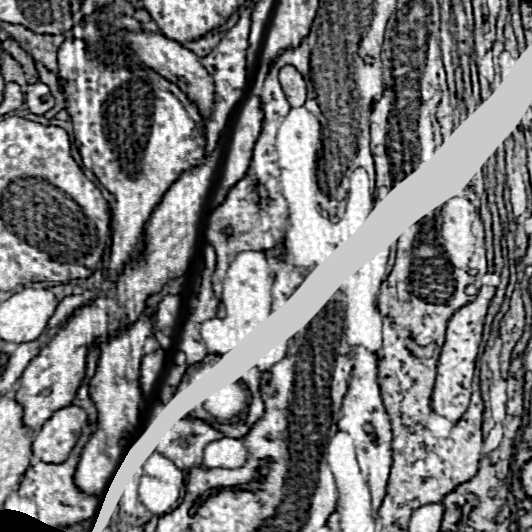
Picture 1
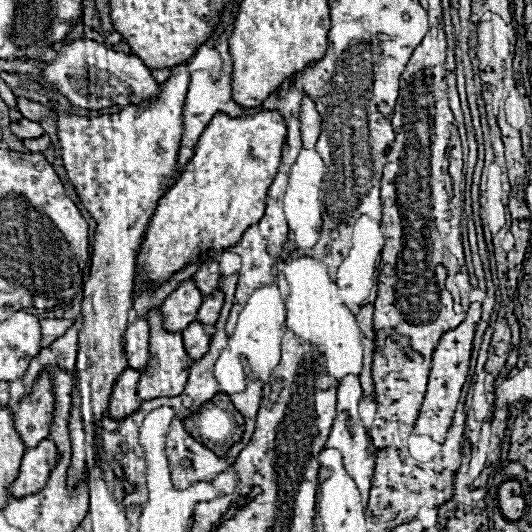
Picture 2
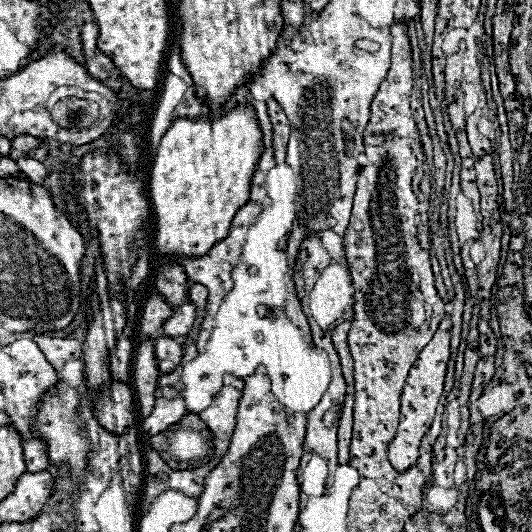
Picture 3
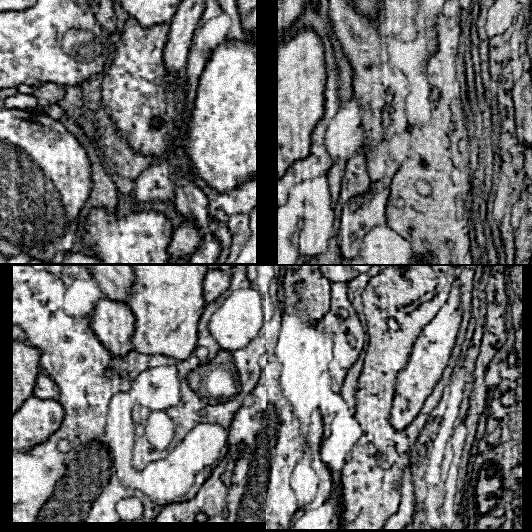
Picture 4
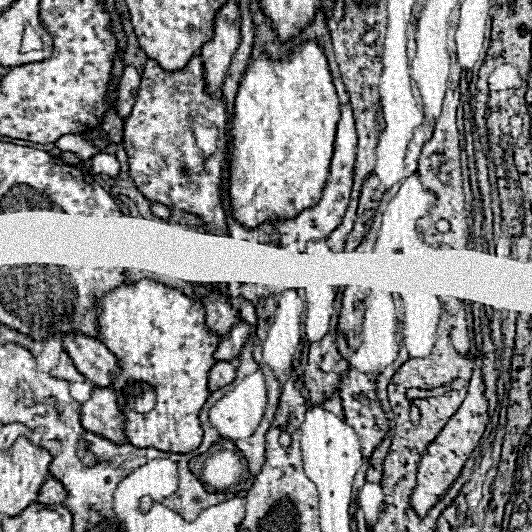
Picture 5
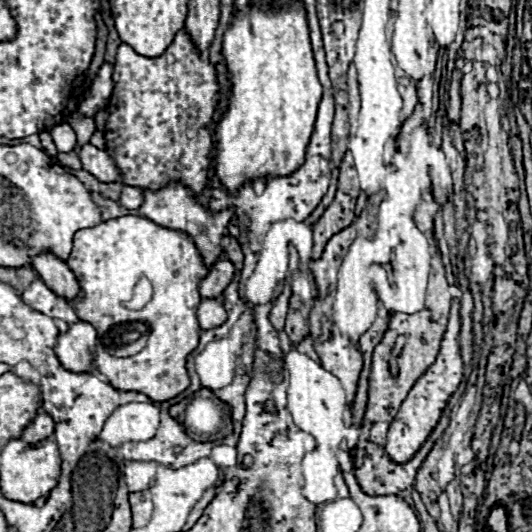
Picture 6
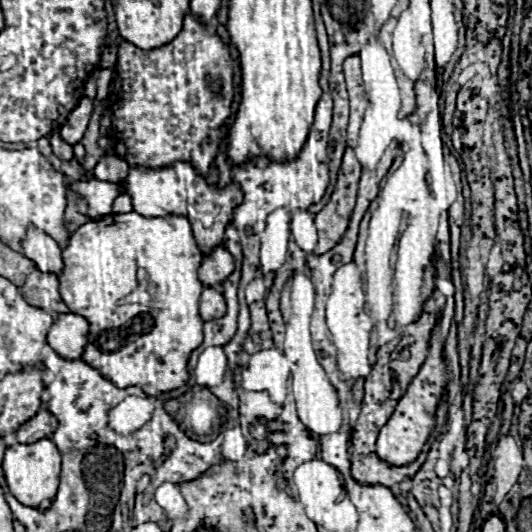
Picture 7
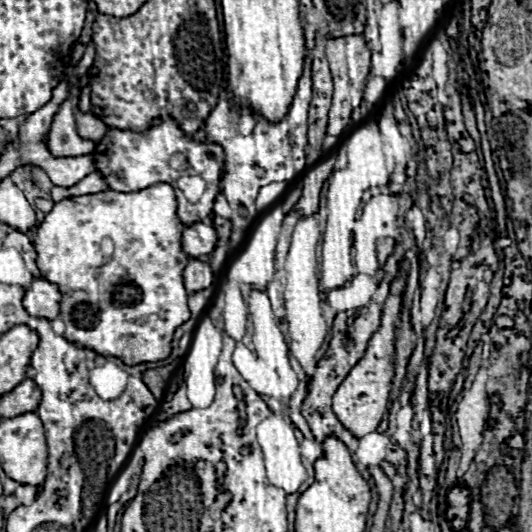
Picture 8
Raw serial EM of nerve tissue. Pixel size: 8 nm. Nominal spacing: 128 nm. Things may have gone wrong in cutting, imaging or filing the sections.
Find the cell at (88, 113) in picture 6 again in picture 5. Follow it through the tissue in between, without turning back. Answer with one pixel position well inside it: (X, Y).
(130, 81)

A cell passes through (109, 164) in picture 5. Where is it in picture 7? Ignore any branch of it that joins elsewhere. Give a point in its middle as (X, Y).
(114, 169)

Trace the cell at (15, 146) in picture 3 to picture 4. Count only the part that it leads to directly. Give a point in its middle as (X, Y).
(48, 93)

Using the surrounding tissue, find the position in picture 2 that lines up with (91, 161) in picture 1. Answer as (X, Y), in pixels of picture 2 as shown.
(72, 193)

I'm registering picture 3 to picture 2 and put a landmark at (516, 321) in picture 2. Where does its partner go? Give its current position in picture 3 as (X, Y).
(491, 333)

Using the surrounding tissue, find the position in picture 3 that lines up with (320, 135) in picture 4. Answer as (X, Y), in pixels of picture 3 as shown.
(269, 182)

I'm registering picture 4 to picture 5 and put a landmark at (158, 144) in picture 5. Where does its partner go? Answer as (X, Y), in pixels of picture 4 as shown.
(131, 95)

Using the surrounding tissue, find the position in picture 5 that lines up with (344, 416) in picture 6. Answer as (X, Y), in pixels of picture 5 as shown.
(358, 468)

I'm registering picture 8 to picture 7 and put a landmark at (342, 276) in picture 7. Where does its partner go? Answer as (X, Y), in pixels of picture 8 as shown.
(301, 236)

